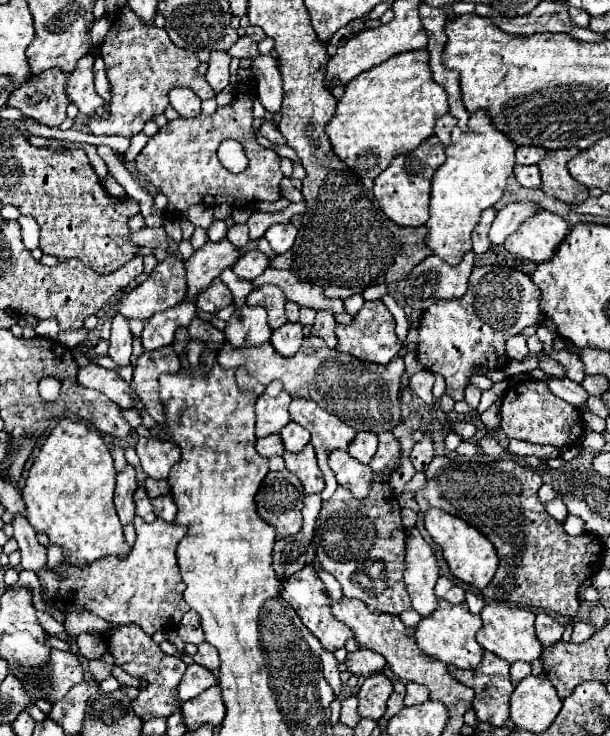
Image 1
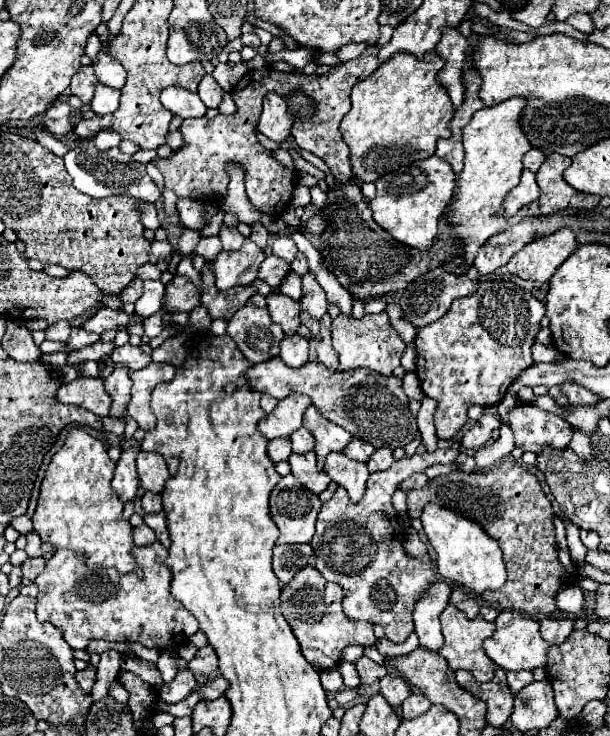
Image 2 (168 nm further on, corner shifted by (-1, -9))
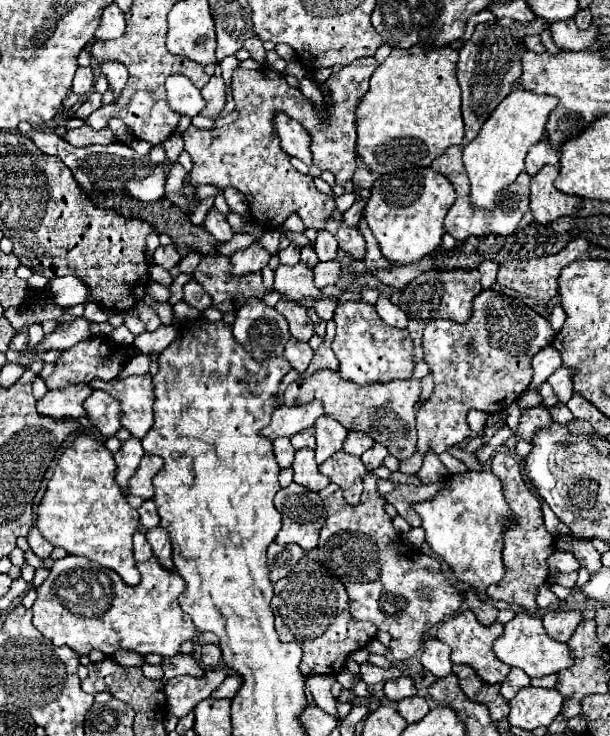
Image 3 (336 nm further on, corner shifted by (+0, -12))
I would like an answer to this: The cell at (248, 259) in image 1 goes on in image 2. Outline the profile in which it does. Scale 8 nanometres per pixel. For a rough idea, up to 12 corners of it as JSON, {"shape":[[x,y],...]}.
{"shape":[[268,255],[258,271],[270,287],[278,289],[290,271],[276,255]]}

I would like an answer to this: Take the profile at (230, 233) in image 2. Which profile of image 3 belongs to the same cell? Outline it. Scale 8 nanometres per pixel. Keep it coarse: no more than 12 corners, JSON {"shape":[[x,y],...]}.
{"shape":[[213,208],[203,226],[217,242],[233,238],[227,218]]}

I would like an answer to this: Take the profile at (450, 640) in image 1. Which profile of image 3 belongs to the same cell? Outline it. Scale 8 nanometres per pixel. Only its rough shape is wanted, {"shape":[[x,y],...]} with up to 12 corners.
{"shape":[[469,610],[441,622],[437,638],[451,662],[487,684],[509,668],[491,650],[503,624],[483,626]]}

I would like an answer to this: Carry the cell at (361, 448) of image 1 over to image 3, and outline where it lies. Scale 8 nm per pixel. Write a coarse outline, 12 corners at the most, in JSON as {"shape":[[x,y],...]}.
{"shape":[[349,432],[343,452],[363,456],[373,440],[361,432]]}

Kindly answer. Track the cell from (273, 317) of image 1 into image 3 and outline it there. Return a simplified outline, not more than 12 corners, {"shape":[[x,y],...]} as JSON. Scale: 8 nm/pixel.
{"shape":[[279,300],[275,310],[285,316],[291,336],[307,342],[313,324],[305,306]]}

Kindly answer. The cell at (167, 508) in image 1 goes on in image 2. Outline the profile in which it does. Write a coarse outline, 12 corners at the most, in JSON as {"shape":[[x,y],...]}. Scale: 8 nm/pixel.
{"shape":[[164,513],[144,515],[146,525],[168,549],[170,537]]}

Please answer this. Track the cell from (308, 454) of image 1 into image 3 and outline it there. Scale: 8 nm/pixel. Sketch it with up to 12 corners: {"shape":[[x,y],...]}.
{"shape":[[315,450],[295,452],[293,470],[297,484],[323,490],[331,482],[319,472]]}

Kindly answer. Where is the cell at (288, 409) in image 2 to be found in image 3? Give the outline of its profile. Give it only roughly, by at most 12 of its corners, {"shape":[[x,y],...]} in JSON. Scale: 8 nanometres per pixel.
{"shape":[[319,400],[279,406],[261,436],[291,438],[323,416]]}

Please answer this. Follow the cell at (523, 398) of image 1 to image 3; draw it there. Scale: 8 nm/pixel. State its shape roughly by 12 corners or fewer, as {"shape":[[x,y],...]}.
{"shape":[[527,408],[517,426],[517,438],[533,442],[537,430],[551,428],[547,408]]}

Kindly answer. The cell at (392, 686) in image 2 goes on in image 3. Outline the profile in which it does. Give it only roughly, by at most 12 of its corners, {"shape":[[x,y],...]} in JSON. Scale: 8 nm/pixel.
{"shape":[[411,678],[385,682],[387,700],[399,702],[417,694]]}

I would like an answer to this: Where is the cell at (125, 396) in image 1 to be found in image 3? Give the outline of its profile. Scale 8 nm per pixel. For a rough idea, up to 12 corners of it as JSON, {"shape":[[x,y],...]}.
{"shape":[[89,384],[49,390],[37,412],[51,418],[85,416]]}

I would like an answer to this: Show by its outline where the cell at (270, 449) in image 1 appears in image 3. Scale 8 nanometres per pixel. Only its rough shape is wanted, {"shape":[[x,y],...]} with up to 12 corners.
{"shape":[[287,438],[273,442],[275,458],[281,468],[293,464],[295,448]]}

